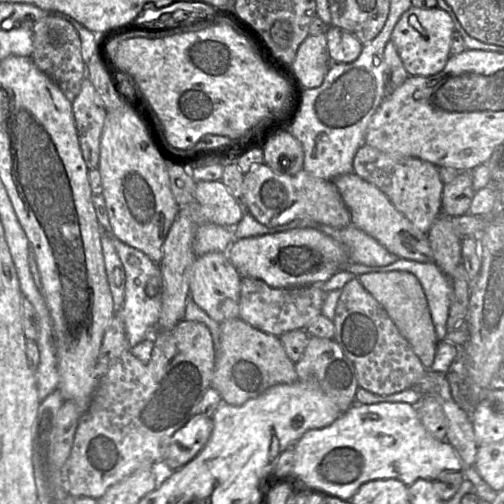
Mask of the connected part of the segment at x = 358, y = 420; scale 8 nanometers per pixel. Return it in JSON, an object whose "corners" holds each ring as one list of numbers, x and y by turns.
{"corners":[[405,402,354,403,329,426,308,430,292,448,293,472,284,480,300,491,315,490,347,501,368,481,397,479,409,487,418,479,433,481,444,470,461,471,464,467,453,446,434,438,424,428,415,406]]}

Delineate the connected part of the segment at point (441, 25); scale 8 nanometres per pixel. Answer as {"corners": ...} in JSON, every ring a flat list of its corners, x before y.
{"corners":[[411,6,397,21,390,40,409,76,432,76,445,67,450,55,454,24,439,7,422,9]]}

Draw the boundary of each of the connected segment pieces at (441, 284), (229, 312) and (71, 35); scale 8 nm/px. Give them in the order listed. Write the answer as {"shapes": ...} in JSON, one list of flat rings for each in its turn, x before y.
{"shapes":[[[400,258,387,266,349,263,345,270,355,277,370,272,404,271,413,274,419,280,427,298,437,339,443,341,446,338,447,320,451,305,451,288,448,277,434,262,420,263]],[[210,252,197,257,190,276,190,298,218,323,239,318,241,275,225,252]],[[54,16,35,22,31,58,36,66,58,85,66,98,73,102,81,90,87,70,87,64,82,59,81,40,74,26,65,19]]]}

